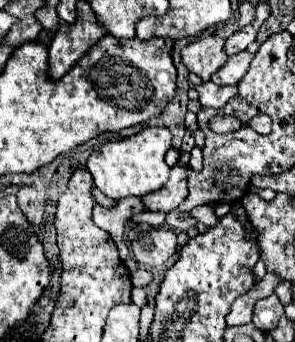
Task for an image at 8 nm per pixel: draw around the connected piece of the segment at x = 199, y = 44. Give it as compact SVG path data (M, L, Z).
M215 35L199 37L181 51L181 57L183 65L203 81L209 81L209 77L229 59L229 55L225 55L225 41Z

